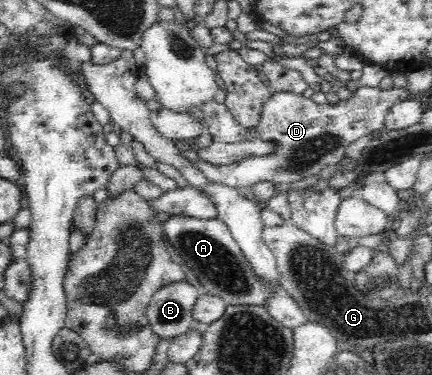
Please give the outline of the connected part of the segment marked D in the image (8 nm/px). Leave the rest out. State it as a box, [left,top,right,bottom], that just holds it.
[194,86,409,189]

